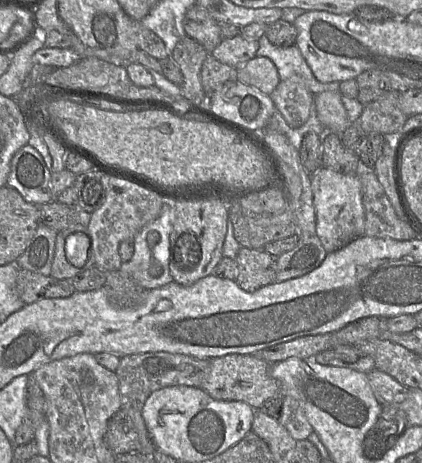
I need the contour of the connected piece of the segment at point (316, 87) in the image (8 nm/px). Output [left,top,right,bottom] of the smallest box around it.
[256,34,340,95]

